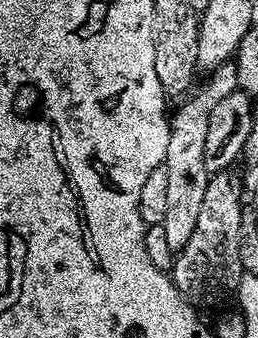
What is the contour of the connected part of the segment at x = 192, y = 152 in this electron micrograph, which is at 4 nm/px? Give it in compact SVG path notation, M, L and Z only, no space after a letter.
M234 62L221 64L206 77L208 79L186 96L188 99L173 111L169 119L169 149L165 153L162 166L165 173L169 173L169 205L165 209L162 225L165 238L169 240L169 249L176 253L183 248L185 241L189 241L189 237L193 237L193 229L197 226L197 213L201 213L201 201L205 201L209 178L209 172L205 169L205 136L209 129L209 113L213 105L221 101L221 97L229 97L229 93L239 90Z

